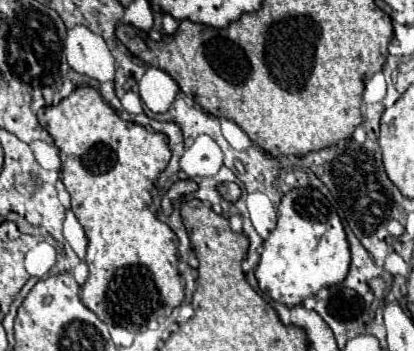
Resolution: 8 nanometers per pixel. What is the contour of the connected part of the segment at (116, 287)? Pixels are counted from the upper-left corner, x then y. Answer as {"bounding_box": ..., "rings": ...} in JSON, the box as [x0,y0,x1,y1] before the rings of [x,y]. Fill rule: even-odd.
{"bounding_box":[38,86,184,332],"rings":[[[80,86],[60,100],[60,104],[40,110],[38,120],[42,126],[46,122],[46,130],[60,148],[62,180],[72,196],[72,210],[90,240],[86,254],[90,276],[80,294],[84,306],[108,326],[122,326],[130,332],[140,330],[150,320],[170,316],[184,300],[184,284],[178,274],[178,238],[148,206],[152,202],[150,188],[170,160],[168,136],[134,122],[124,122],[110,104],[104,102],[100,92],[90,86]]]}

